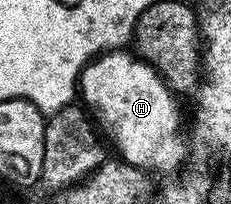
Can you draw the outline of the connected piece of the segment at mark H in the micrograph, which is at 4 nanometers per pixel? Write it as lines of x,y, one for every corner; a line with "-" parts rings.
110,51
94,57
89,66
81,72
79,97
92,110
95,117
97,112
96,120
104,136
110,142
113,140
117,144
116,152
123,162
136,165
146,171
158,169
161,173
169,173
184,163
185,137
181,134
181,109
177,106
178,98
165,84
165,80
140,57
129,51

